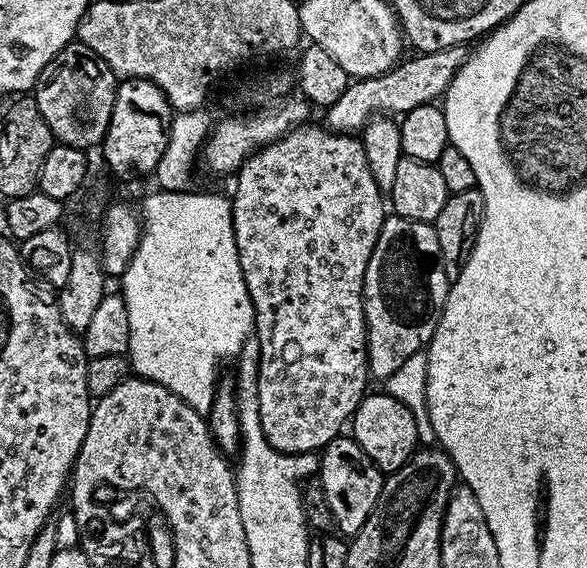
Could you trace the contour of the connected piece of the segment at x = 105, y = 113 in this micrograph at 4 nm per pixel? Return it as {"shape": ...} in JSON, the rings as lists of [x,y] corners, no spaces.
{"shape":[[[73,42],[65,46],[51,62],[49,62],[42,74],[36,80],[34,99],[38,110],[42,110],[42,118],[50,126],[53,137],[61,144],[69,144],[75,148],[92,150],[92,147],[103,145],[104,135],[110,126],[110,114],[114,110],[114,98],[118,87],[118,77],[110,70],[108,63],[90,46],[79,42]]]}

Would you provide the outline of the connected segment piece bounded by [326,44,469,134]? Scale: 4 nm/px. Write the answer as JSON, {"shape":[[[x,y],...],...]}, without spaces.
{"shape":[[[455,44],[446,50],[413,55],[413,60],[405,59],[391,72],[383,72],[381,76],[371,76],[365,80],[353,79],[346,94],[342,94],[342,98],[338,98],[338,102],[334,102],[326,110],[327,127],[333,132],[356,134],[363,130],[377,113],[400,118],[404,113],[414,110],[414,106],[439,101],[447,92],[456,71],[468,59],[468,54],[469,49],[465,45]]]}

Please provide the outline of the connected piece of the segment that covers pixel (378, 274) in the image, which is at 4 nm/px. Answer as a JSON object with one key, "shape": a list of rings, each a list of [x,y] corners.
{"shape":[[[392,214],[374,243],[364,280],[368,375],[383,382],[411,355],[425,351],[444,313],[450,281],[432,224]]]}

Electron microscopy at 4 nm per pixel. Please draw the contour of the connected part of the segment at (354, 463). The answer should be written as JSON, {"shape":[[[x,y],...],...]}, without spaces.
{"shape":[[[348,434],[334,437],[322,449],[319,457],[318,479],[322,490],[326,490],[326,502],[330,502],[330,510],[334,514],[337,529],[345,537],[356,536],[358,530],[362,530],[366,518],[370,518],[370,514],[378,502],[378,494],[382,490],[385,477],[377,468],[376,463],[362,450],[362,446],[358,446],[358,442]]]}

